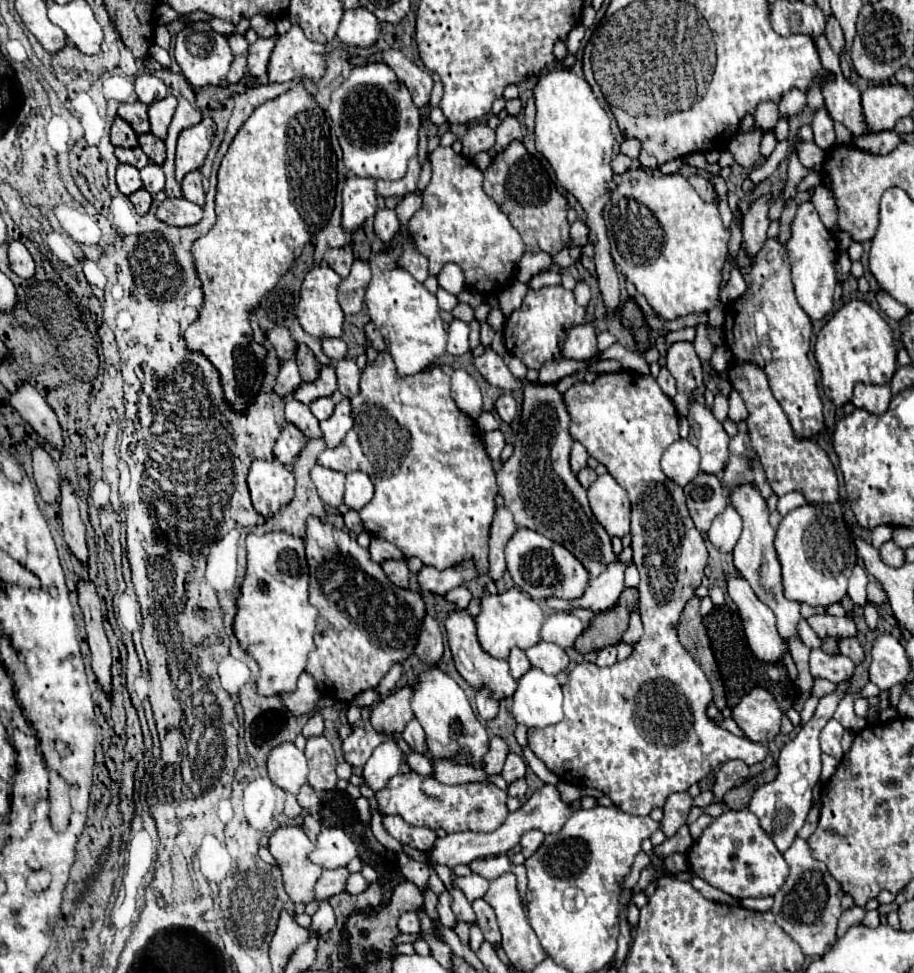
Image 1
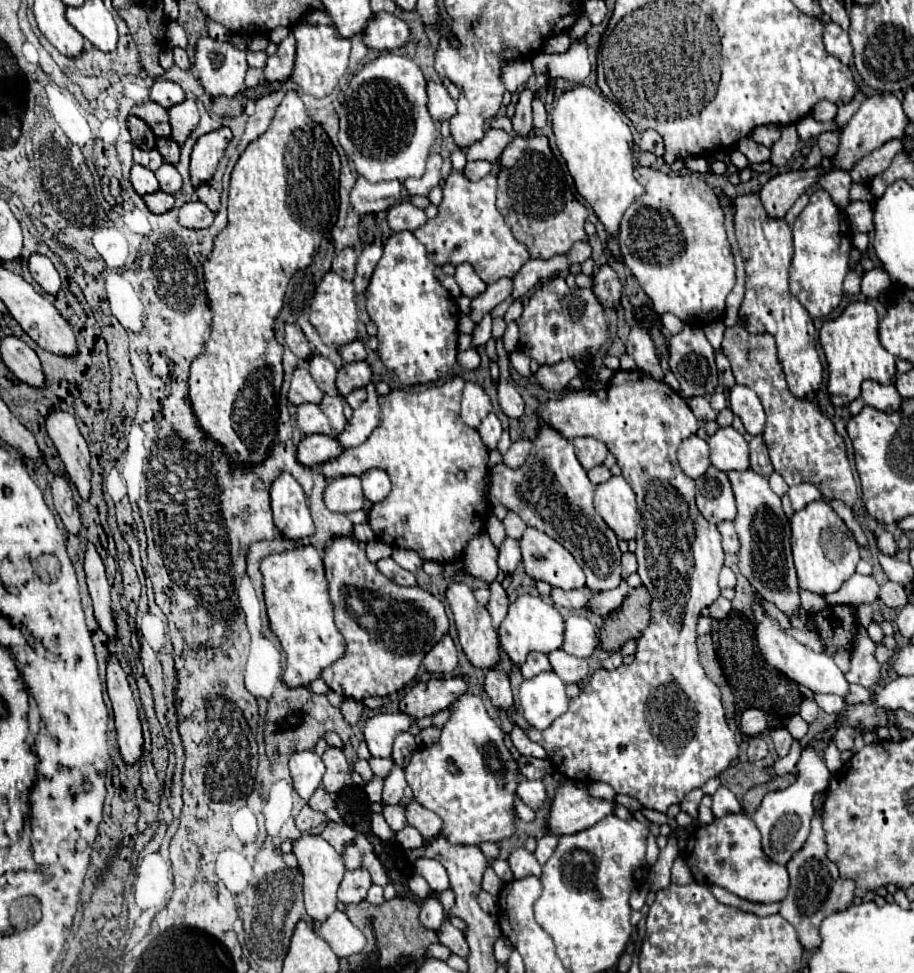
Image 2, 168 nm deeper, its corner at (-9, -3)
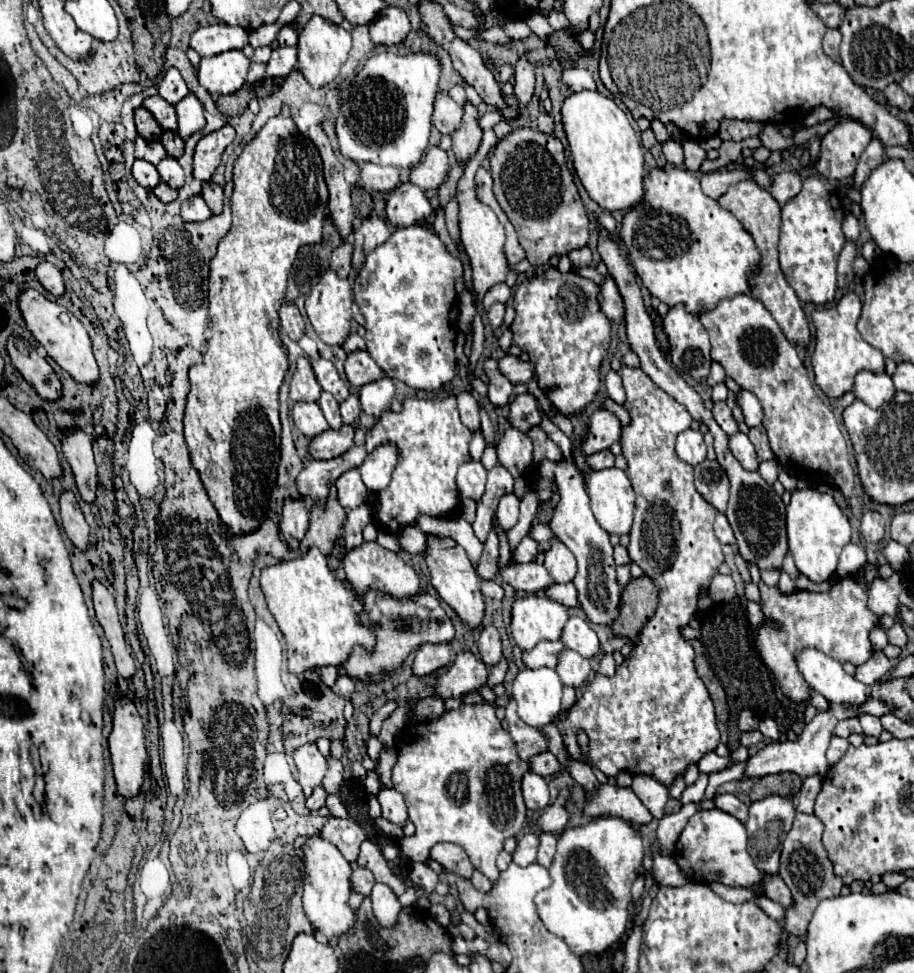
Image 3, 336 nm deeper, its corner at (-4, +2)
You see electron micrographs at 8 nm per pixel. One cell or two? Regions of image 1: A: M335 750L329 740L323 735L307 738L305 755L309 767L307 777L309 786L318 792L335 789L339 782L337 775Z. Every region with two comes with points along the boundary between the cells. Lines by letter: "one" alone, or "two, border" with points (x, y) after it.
A: one

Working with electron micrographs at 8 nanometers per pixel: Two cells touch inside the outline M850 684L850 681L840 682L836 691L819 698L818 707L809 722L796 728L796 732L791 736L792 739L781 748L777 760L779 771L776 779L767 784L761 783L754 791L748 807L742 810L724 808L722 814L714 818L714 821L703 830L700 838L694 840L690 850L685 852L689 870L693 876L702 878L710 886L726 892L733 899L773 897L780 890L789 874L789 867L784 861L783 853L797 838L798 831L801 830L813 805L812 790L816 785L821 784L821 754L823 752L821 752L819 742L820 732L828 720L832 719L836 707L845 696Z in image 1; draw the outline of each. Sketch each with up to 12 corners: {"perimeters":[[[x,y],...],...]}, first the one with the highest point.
{"perimeters":[[[850,684],[819,698],[781,748],[776,779],[748,810],[780,853],[790,848],[821,784],[819,735]],[[748,807],[724,808],[685,856],[733,899],[773,897],[789,874]]]}

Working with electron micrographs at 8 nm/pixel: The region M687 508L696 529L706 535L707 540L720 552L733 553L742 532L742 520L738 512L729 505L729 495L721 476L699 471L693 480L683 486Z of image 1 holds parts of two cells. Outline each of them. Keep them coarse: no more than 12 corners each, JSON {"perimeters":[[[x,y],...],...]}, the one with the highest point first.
{"perimeters":[[[699,471],[683,491],[705,534],[729,505],[721,476]],[[728,505],[705,535],[720,552],[733,553],[742,532]]]}

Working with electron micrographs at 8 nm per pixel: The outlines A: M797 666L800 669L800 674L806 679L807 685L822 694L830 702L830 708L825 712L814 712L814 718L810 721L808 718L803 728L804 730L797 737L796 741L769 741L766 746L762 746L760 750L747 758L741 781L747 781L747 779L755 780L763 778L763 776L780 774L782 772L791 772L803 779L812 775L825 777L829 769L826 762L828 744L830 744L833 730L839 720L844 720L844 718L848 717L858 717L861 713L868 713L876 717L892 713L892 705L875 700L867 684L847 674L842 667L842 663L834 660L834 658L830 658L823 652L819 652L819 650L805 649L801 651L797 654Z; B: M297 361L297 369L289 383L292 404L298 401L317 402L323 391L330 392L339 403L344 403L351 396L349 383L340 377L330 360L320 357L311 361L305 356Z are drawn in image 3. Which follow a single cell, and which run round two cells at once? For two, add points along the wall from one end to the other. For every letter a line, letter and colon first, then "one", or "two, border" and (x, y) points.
A: two, border (871, 695), (860, 706), (830, 703)
B: two, border (312, 361), (311, 368), (323, 390)

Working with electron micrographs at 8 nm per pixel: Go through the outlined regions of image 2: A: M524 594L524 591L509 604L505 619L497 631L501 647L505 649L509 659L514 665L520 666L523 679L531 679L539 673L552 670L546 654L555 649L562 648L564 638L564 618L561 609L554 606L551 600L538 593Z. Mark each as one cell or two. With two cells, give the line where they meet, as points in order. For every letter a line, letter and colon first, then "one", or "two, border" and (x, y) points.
A: two, border (545, 654), (543, 652), (531, 651), (520, 666)

